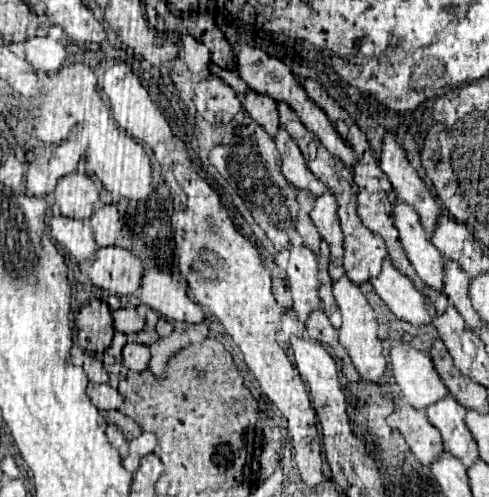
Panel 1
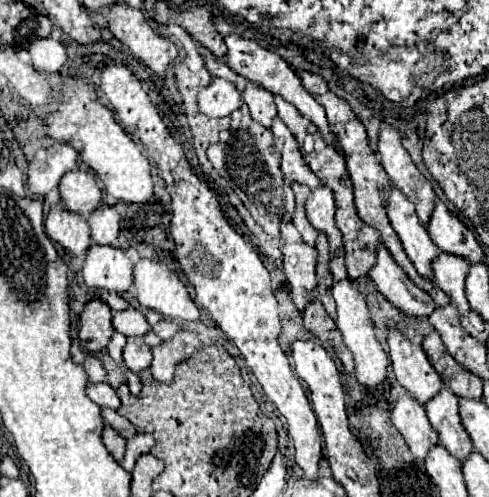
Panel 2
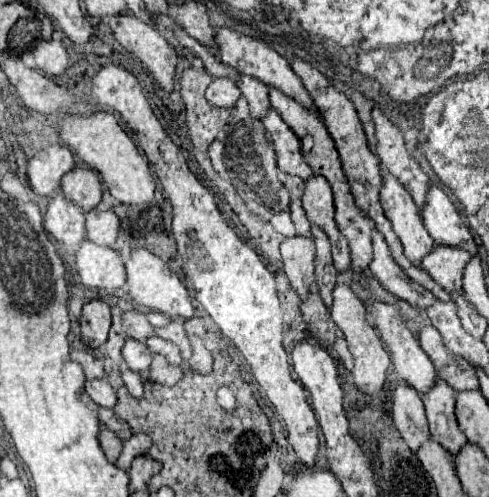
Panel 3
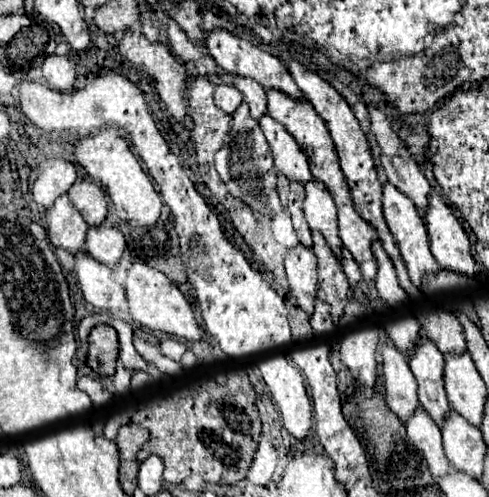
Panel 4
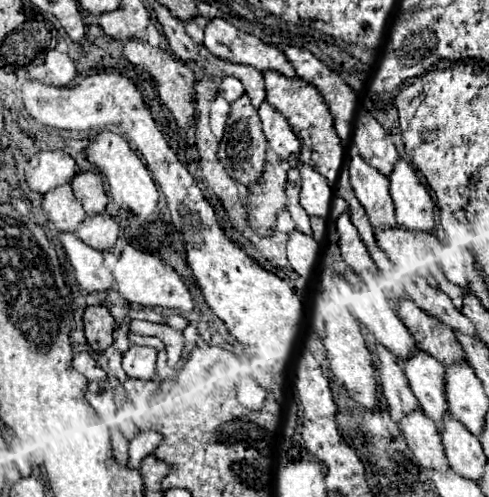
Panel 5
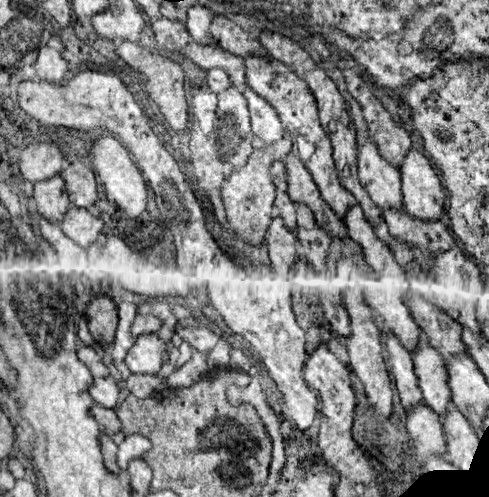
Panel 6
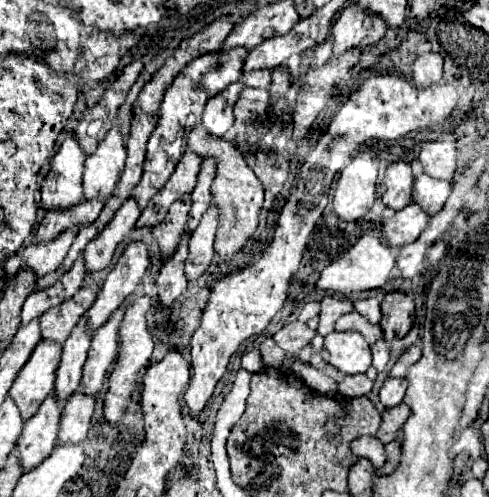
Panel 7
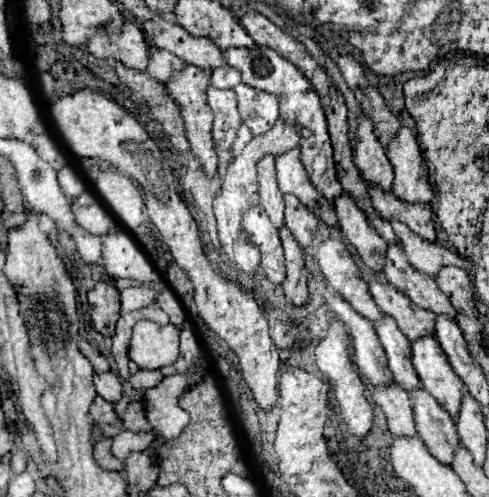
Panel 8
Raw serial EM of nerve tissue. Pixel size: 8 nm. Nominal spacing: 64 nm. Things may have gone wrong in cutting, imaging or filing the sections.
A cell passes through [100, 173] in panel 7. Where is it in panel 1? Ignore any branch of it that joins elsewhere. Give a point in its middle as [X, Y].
[428, 263]

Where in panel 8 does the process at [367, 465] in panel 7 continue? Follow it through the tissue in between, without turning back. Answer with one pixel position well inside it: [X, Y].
[140, 470]

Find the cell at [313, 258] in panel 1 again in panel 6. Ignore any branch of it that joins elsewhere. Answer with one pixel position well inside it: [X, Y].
[282, 245]

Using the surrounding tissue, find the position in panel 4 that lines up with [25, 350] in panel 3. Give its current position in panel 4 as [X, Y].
[32, 373]

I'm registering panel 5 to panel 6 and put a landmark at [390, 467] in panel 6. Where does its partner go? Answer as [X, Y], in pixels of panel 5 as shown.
[378, 461]

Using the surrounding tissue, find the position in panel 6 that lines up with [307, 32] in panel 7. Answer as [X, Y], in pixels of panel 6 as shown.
[173, 31]

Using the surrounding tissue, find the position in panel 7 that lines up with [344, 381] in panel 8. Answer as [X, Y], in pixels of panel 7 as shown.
[128, 374]

